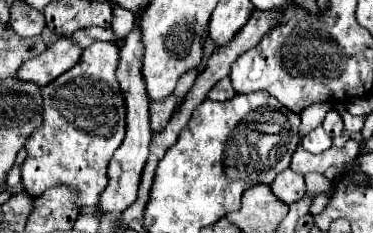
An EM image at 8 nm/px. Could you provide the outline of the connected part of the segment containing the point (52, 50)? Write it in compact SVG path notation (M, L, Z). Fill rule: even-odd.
M63 37L47 47L45 53L41 53L39 57L27 61L21 67L21 73L17 73L17 79L37 81L41 87L45 87L67 69L73 69L73 65L77 65L77 61L81 59L81 53L83 49L75 41Z

